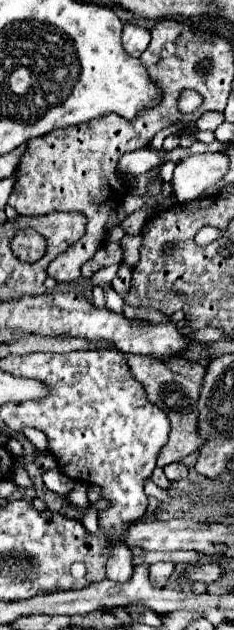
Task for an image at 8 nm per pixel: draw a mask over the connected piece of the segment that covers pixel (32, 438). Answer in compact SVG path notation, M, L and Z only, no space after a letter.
M23 428L23 430L21 430L21 434L23 434L29 442L33 442L39 450L45 450L45 448L47 448L47 438L43 436L43 432L33 430L33 428Z

